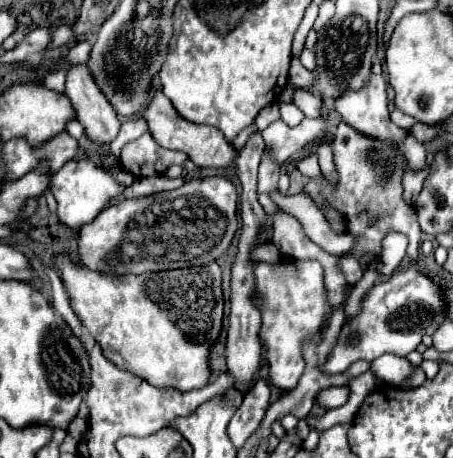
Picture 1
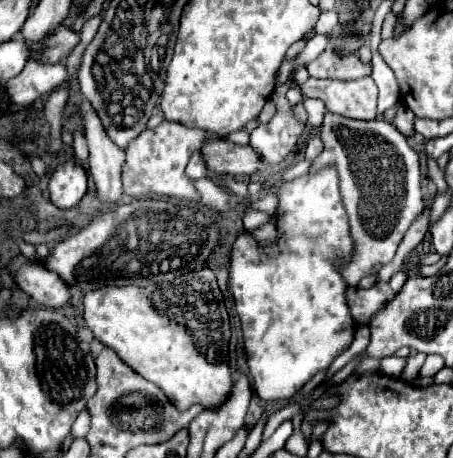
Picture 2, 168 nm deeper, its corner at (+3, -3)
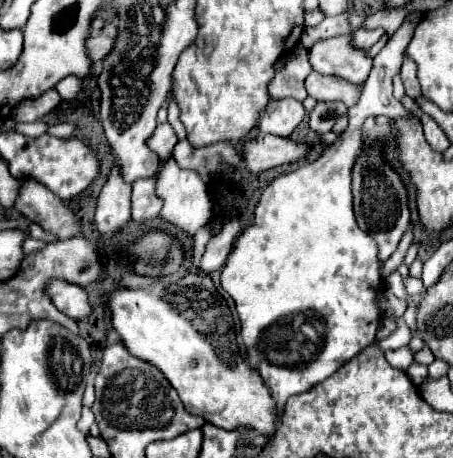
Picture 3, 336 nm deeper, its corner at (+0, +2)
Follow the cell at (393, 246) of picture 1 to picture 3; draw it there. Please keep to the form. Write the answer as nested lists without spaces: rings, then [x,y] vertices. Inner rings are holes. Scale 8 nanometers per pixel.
[[[405,277],[405,279],[403,279],[403,283],[405,283],[407,293],[409,293],[413,299],[417,299],[417,297],[421,297],[421,295],[423,295],[423,283],[421,283],[421,279]]]

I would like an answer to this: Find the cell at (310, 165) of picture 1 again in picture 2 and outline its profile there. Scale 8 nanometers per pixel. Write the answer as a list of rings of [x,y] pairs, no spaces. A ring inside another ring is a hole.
[[[314,137],[307,142],[305,149],[305,158],[309,161],[313,161],[318,157],[324,149],[323,142],[319,137]]]

